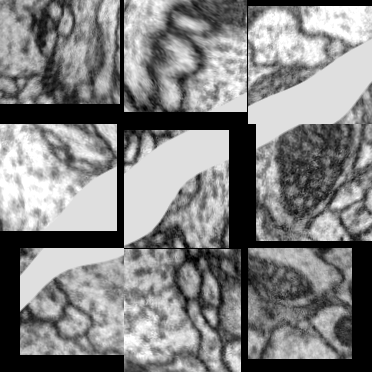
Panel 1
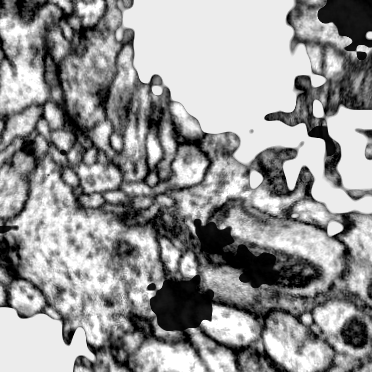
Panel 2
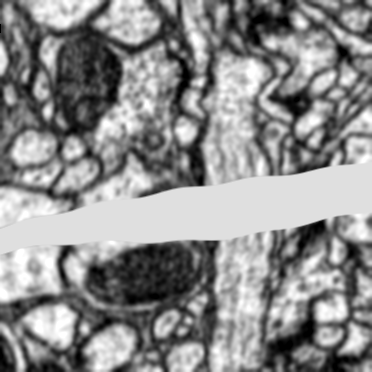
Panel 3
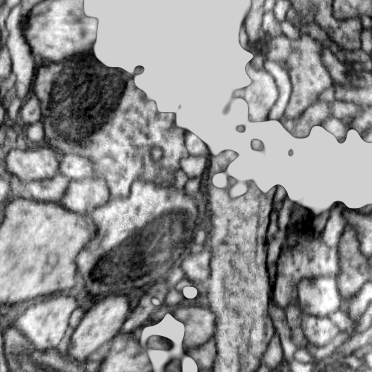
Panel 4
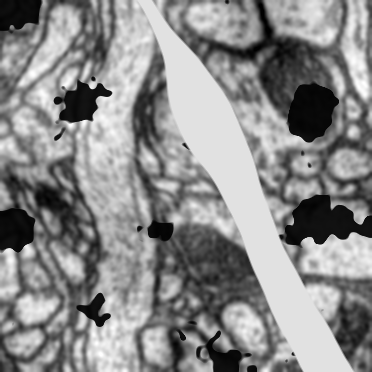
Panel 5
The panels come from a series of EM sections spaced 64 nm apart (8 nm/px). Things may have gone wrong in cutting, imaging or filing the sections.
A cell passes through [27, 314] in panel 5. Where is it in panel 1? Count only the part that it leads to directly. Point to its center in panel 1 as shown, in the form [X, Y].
[43, 298]

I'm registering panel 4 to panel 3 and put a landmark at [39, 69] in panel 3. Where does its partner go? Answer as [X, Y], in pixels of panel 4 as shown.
[28, 94]

